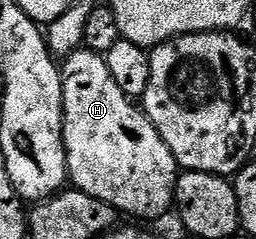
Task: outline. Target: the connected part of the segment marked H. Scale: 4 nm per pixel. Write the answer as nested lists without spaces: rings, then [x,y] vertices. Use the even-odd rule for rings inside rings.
[[[81,47],[63,61],[64,79],[64,144],[68,157],[68,175],[77,189],[101,199],[128,216],[141,216],[156,220],[167,208],[173,207],[176,198],[178,165],[176,155],[169,150],[158,130],[139,107],[114,82],[107,59],[99,52]]]

